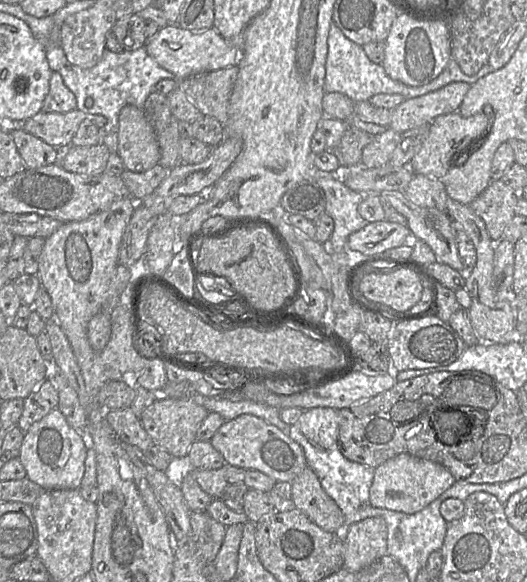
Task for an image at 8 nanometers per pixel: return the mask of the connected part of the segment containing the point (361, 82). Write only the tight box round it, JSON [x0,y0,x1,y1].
[324,21,495,103]

